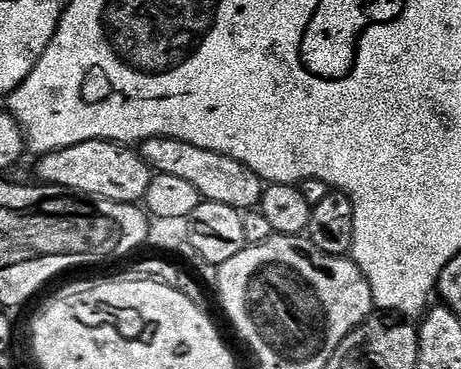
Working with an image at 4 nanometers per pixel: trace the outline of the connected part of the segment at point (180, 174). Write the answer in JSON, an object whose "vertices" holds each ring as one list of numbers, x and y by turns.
{"vertices":[[152,137,140,142,139,152,154,174,175,175,186,183,193,184,195,191,199,191,199,195,204,200,227,203,227,207,235,207,242,211,256,210,267,188,266,182,261,180,258,173,251,171,251,167,227,155,219,155,215,151,195,147,183,139]]}

